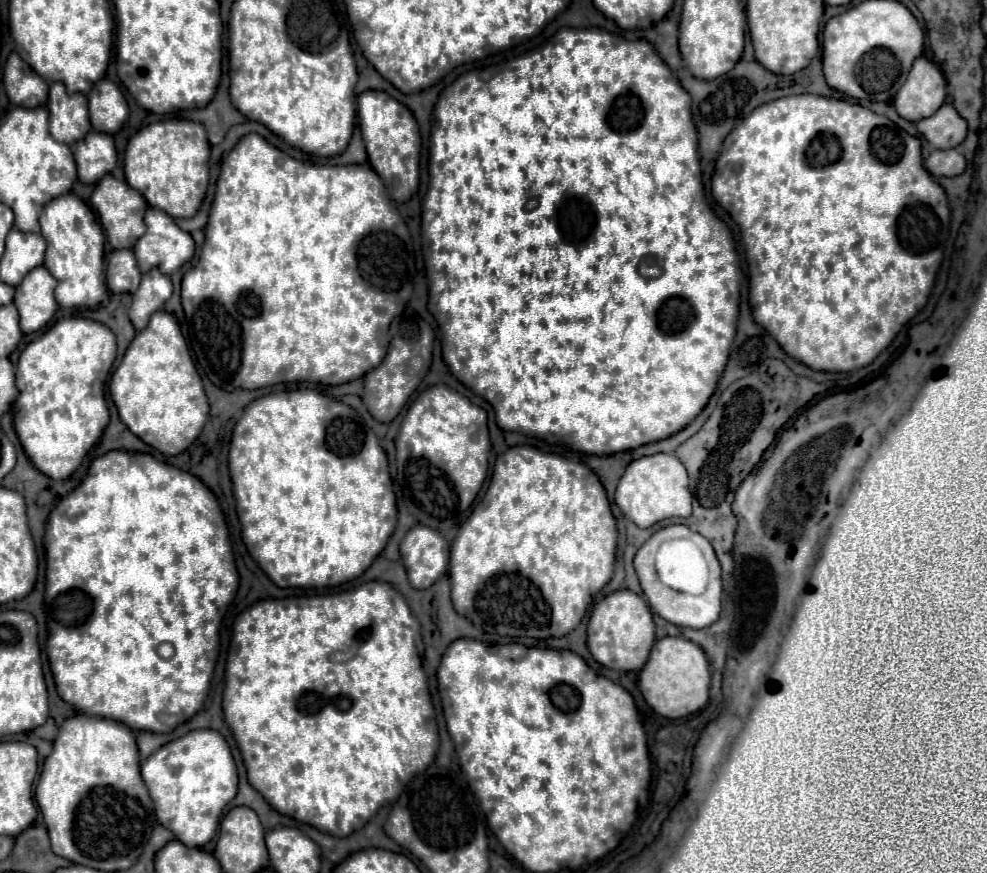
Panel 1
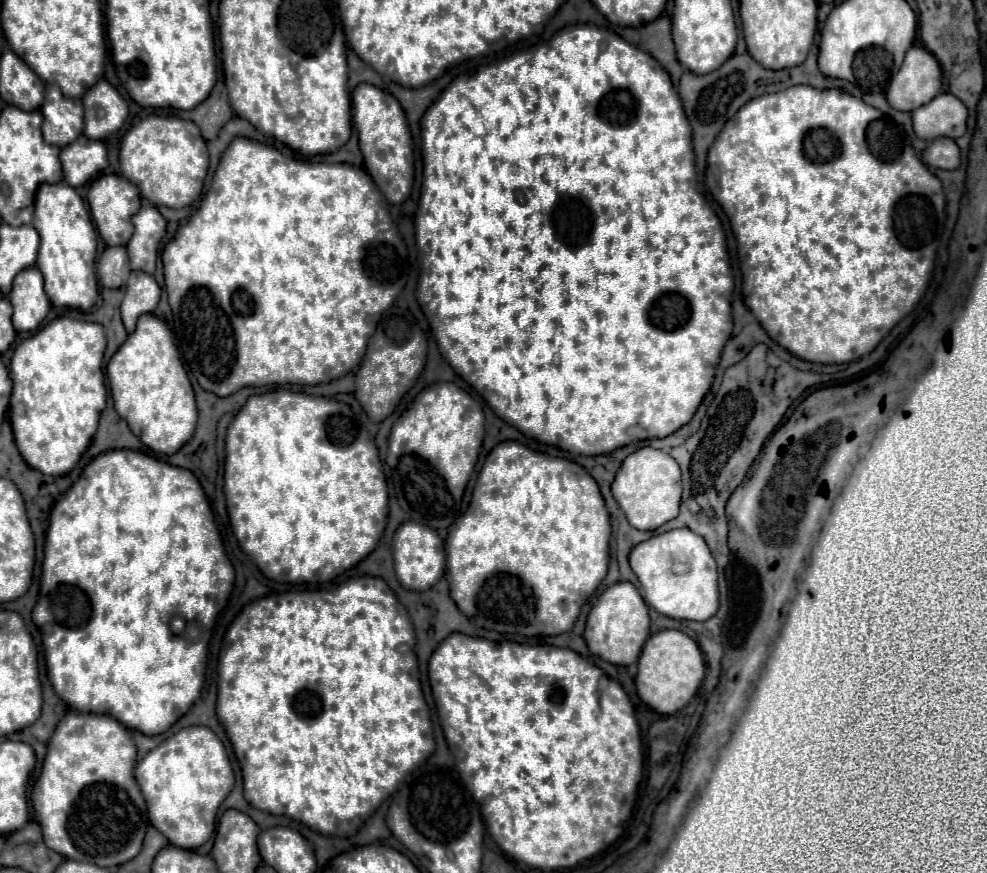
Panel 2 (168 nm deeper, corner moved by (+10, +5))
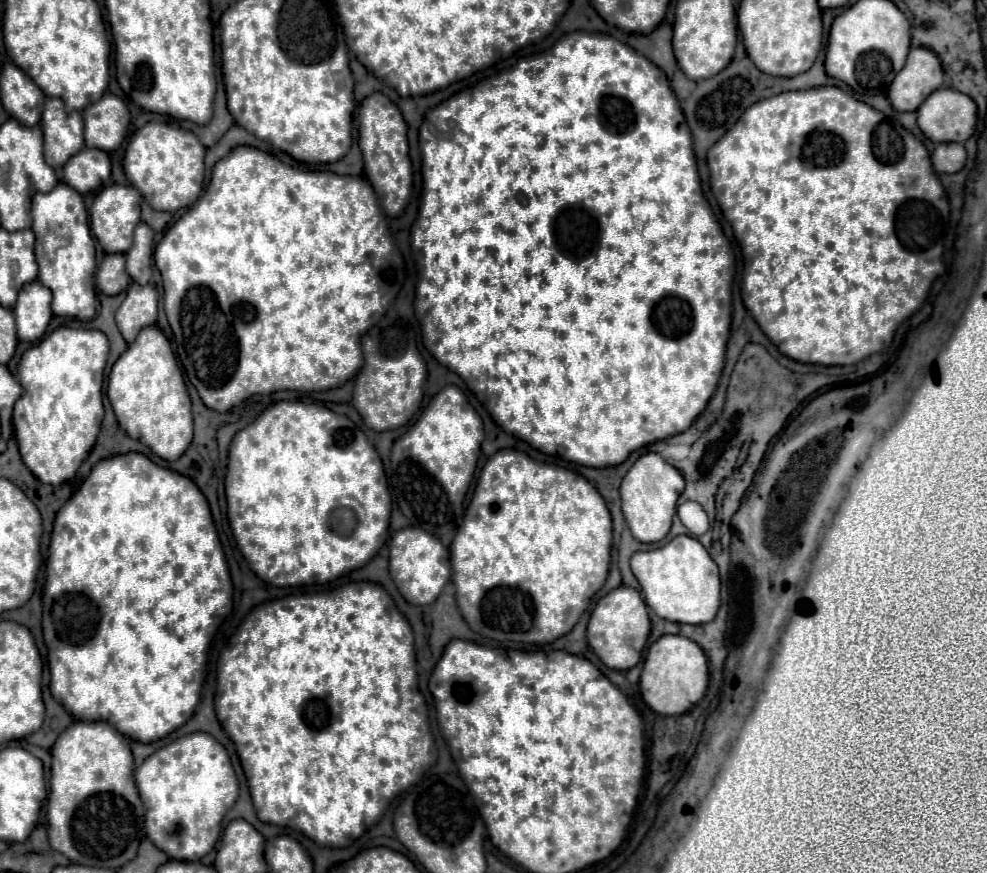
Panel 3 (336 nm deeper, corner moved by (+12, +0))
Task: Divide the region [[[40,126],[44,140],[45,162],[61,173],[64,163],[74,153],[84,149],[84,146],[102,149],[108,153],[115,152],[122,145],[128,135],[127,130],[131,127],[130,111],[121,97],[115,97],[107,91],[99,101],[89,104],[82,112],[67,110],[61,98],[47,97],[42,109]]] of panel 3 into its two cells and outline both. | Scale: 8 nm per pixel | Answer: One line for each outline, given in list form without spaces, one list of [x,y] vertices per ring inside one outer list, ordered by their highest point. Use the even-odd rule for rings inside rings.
[[[105,92],[101,99],[82,109],[87,148],[113,153],[128,135],[130,111],[121,97]]]
[[[47,97],[40,120],[44,140],[45,162],[61,173],[64,163],[74,153],[84,149],[84,122],[82,112],[69,111],[64,101]]]

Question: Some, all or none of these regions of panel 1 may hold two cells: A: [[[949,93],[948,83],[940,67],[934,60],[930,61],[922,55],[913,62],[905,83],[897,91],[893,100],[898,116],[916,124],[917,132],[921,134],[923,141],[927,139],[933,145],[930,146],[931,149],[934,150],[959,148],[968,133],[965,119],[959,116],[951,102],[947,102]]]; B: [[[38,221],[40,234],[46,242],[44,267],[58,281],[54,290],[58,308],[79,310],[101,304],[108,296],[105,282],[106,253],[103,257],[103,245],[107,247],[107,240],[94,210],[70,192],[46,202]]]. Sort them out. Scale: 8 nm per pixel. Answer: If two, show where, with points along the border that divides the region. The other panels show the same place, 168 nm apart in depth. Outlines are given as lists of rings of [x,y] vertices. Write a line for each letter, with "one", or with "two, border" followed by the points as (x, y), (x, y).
A: two, border (947, 102), (931, 116), (922, 118), (916, 124)
B: one

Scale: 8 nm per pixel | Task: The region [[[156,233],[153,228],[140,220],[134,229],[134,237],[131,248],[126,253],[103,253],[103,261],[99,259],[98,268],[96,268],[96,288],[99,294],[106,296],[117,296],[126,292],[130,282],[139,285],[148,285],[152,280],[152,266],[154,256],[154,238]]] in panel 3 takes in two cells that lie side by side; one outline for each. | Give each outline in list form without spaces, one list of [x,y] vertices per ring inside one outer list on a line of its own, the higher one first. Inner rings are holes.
[[[140,220],[134,229],[132,246],[124,253],[127,273],[139,285],[151,283],[155,237],[153,228]]]
[[[112,253],[102,255],[105,259],[99,259],[96,268],[96,288],[99,294],[117,296],[126,292],[132,279],[126,270],[126,258],[124,253]]]

